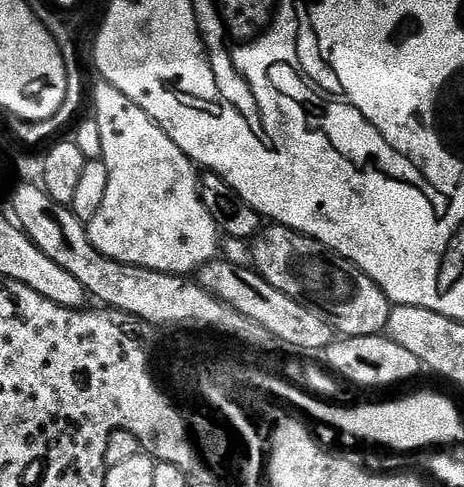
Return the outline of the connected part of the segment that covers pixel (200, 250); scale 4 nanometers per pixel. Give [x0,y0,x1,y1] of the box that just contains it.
[88,80,220,274]

